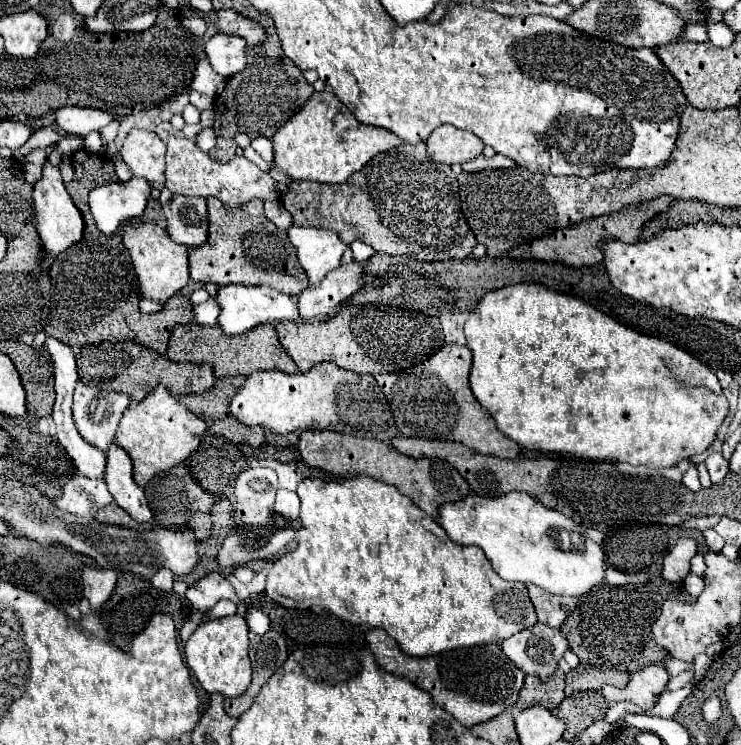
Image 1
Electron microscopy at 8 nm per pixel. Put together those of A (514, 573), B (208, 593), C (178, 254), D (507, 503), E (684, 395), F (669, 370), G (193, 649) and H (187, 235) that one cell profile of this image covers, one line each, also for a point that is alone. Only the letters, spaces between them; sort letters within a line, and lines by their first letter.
A D
B
C
E F
G
H

